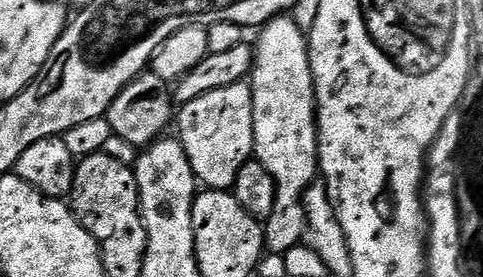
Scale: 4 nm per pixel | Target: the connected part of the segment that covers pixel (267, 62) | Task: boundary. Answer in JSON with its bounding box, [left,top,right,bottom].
[249,16,320,254]

